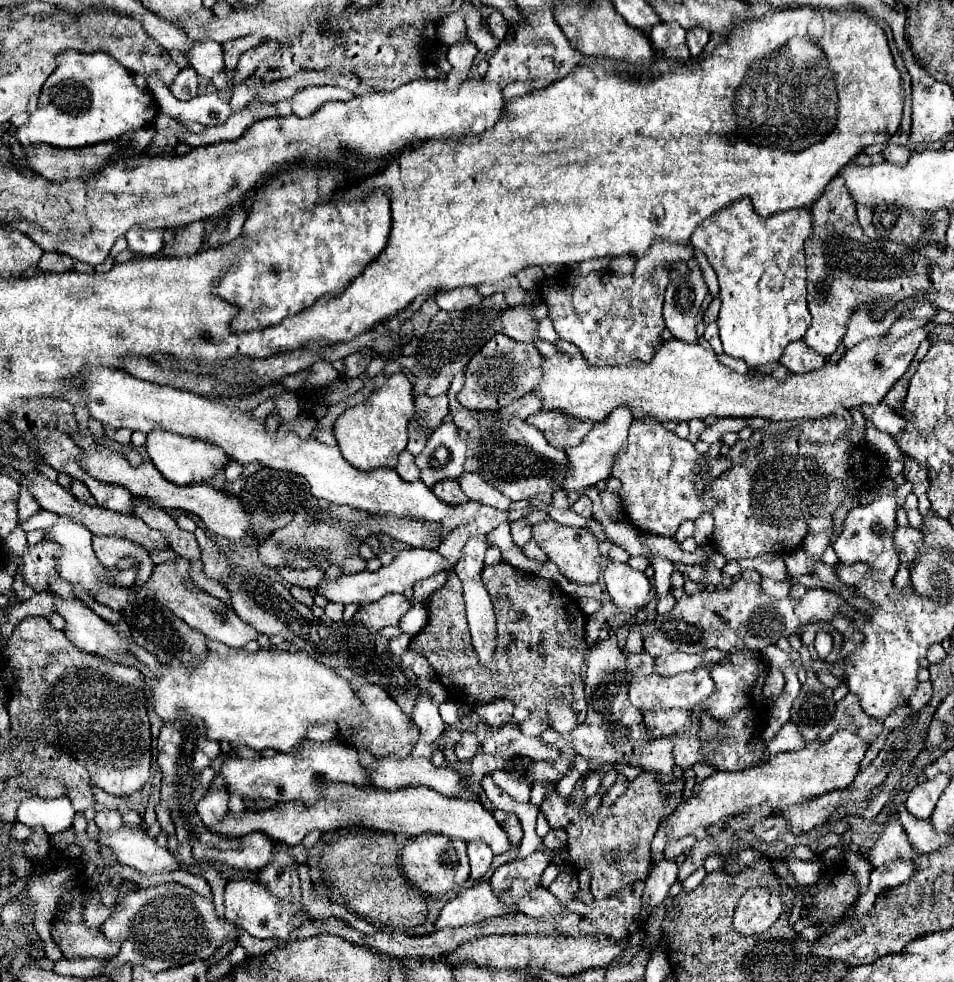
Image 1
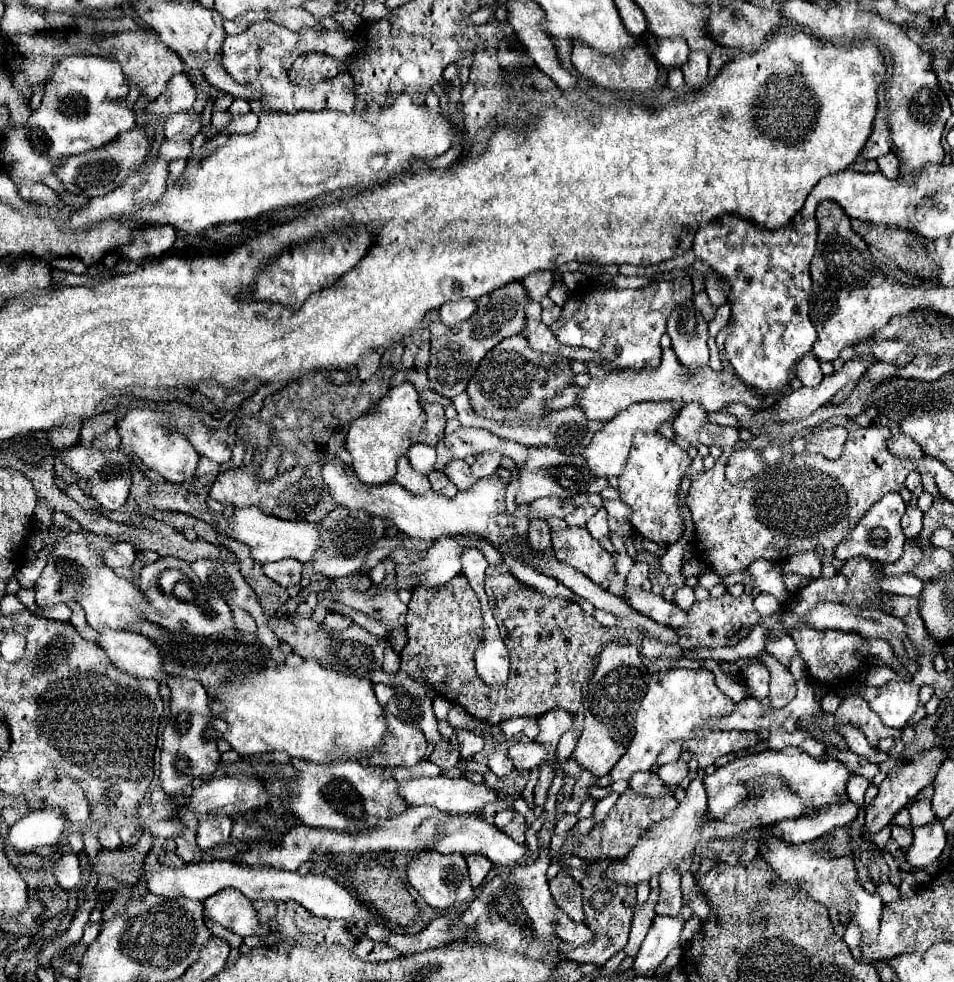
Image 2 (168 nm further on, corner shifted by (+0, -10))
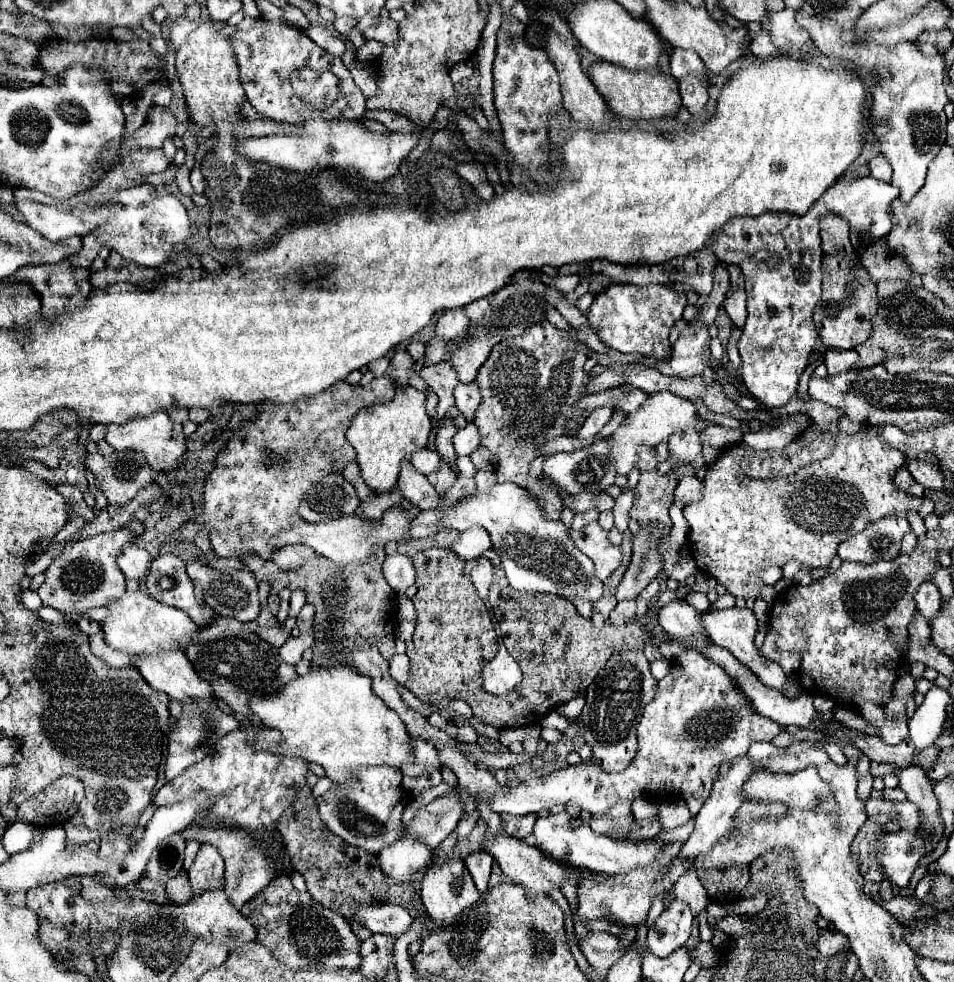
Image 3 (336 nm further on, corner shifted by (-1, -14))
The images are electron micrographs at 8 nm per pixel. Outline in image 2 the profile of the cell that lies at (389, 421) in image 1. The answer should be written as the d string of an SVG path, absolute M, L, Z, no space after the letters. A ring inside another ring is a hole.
M410 382L390 388L390 392L370 412L356 418L346 436L346 450L352 456L352 468L360 482L368 486L390 482L396 474L396 460L408 452L412 436L422 430L424 422L426 414L420 406L416 388Z

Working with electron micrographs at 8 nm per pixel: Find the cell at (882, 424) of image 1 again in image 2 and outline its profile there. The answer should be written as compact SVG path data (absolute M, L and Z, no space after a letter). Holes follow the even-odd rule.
M900 432L896 438L890 438L888 448L890 448L892 454L902 456L902 458L920 458L920 456L924 456L920 446L904 432Z

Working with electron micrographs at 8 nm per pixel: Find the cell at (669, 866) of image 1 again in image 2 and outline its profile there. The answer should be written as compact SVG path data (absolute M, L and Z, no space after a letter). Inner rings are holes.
M652 890L650 896L648 896L648 900L644 902L644 906L640 906L640 908L636 910L634 920L632 920L630 940L628 940L626 948L624 948L624 952L626 952L628 958L638 954L638 950L640 950L640 946L642 946L642 940L646 938L646 934L648 934L654 918L656 918L656 912L654 912L656 902L658 902L658 890Z

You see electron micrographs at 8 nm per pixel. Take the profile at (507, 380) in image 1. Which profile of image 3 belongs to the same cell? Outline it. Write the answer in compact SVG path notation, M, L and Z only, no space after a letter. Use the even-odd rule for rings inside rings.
M541 320L525 330L525 334L493 346L485 366L477 374L483 400L473 422L479 428L481 446L491 450L497 460L497 482L507 480L525 486L541 502L547 518L553 520L559 520L563 510L557 486L547 478L531 478L529 464L549 438L567 432L569 420L575 414L573 404L585 396L587 384L595 378L593 372L583 370L589 352L587 344L567 336L549 320Z

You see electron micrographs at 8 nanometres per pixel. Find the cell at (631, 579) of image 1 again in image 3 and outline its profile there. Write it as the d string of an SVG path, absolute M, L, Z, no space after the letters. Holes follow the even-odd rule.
M687 602L665 604L659 610L659 624L669 636L673 636L677 640L689 640L695 634L707 636L705 628L701 624L701 614Z

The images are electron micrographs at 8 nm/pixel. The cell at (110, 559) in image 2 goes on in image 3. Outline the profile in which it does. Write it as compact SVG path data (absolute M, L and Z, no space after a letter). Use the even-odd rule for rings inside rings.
M129 544L125 546L119 556L117 556L117 564L121 568L121 572L125 574L125 578L131 580L143 580L149 574L149 566L151 566L151 556L145 548Z

